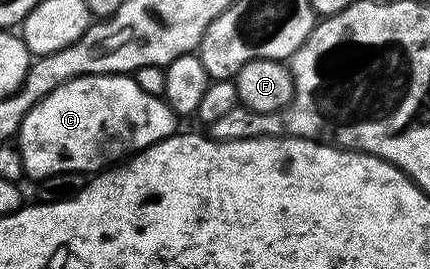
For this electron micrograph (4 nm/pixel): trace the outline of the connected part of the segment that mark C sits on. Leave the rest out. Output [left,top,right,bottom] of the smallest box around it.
[19,73,179,177]

